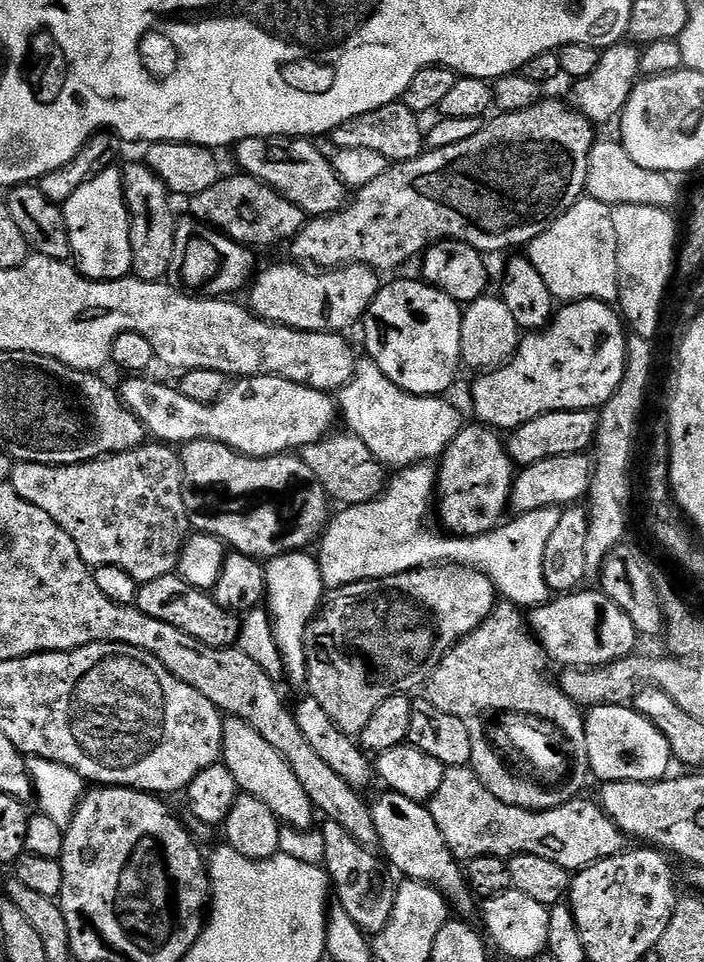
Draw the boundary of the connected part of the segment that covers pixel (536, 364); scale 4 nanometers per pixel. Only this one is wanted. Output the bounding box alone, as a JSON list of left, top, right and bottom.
[472,300,628,430]

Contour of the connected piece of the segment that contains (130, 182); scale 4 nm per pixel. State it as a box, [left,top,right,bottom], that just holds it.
[123,163,178,282]

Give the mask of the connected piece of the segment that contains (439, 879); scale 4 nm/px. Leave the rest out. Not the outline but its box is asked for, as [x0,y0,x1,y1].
[371,791,474,918]

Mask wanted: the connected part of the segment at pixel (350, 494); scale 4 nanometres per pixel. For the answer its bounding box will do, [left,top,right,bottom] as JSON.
[299,430,386,506]

